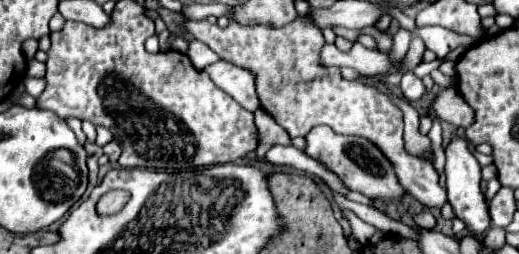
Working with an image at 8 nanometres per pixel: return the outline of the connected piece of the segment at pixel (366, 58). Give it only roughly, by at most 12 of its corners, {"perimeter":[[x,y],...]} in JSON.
{"perimeter":[[354,43],[346,53],[336,45],[322,49],[322,63],[354,67],[364,77],[386,75],[398,85],[402,73],[386,65],[386,53]]}

